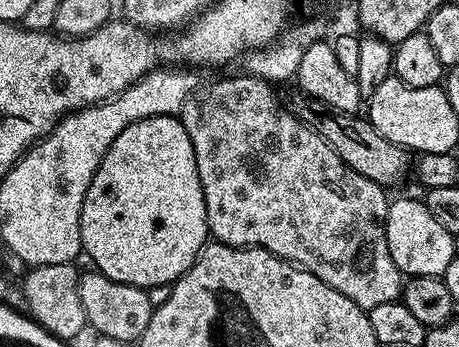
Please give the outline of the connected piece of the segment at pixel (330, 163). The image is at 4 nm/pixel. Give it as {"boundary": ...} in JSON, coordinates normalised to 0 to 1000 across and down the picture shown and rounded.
{"boundary":[[[521,216],[471,231],[464,242],[438,239],[410,274],[388,326],[397,363],[405,363],[405,386],[414,386],[414,421],[423,421],[423,467],[431,478],[431,513],[440,524],[460,689],[512,715],[577,715],[606,744],[625,749],[649,772],[664,772],[675,790],[702,801],[710,824],[728,824],[736,847],[754,847],[763,870],[795,893],[834,882],[839,870],[871,865],[885,807],[867,767],[858,767],[858,744],[850,744],[850,709],[841,697],[841,628],[850,585],[850,565],[837,556],[843,550],[830,533],[806,524],[806,513],[780,501],[780,490],[754,478],[745,455],[736,455],[732,435],[675,360],[662,354],[634,308],[617,311],[599,259],[593,256],[599,251],[586,233],[566,219]]]}

